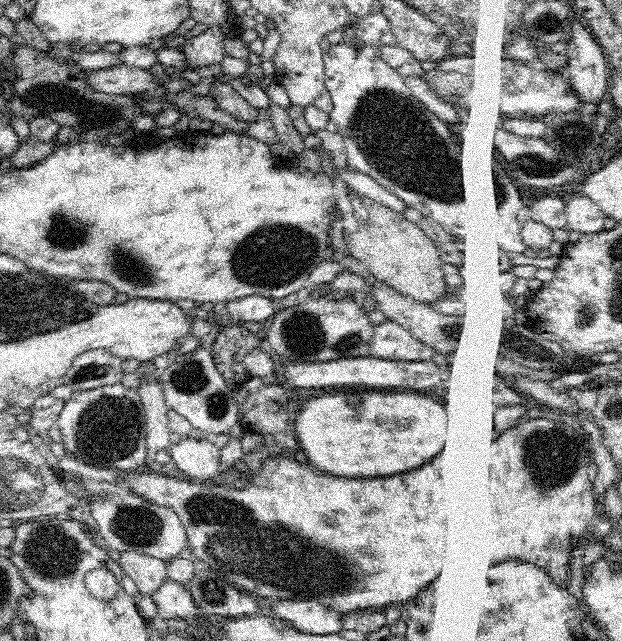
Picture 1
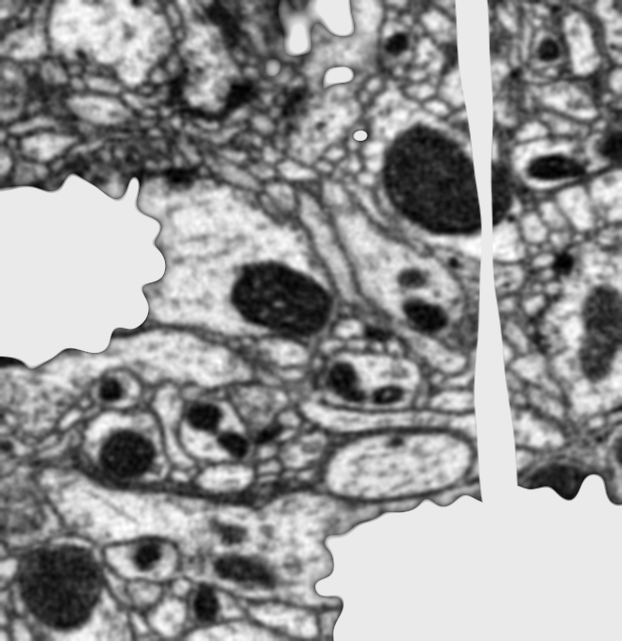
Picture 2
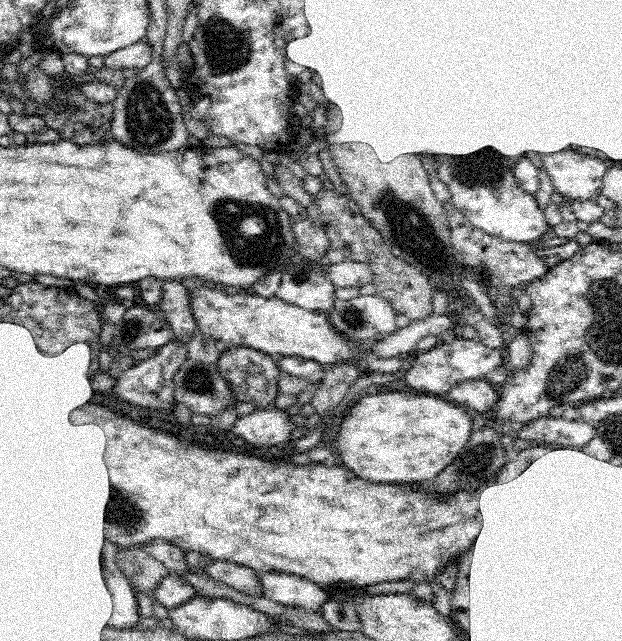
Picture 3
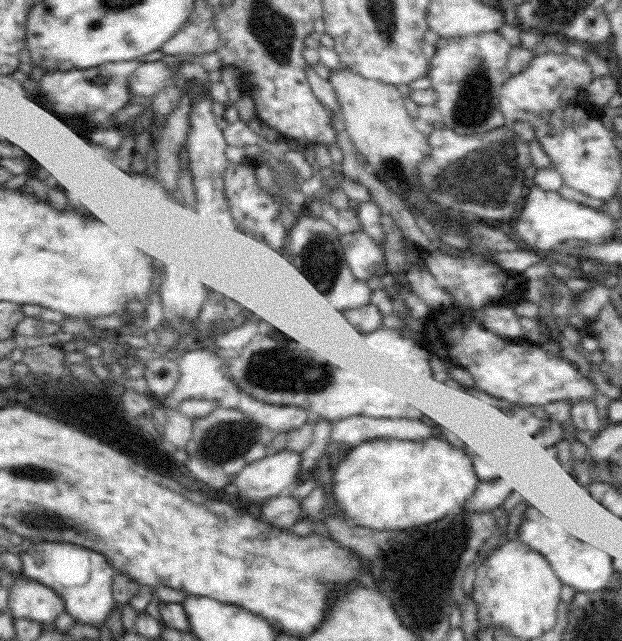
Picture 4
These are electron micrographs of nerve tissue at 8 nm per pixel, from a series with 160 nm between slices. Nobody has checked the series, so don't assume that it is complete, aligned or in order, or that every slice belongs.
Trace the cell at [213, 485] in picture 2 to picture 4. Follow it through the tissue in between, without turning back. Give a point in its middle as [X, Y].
[270, 476]

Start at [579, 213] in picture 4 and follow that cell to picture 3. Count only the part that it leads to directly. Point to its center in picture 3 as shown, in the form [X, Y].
[480, 169]

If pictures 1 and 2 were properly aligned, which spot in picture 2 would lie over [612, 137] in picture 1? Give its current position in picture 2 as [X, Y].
[608, 142]

